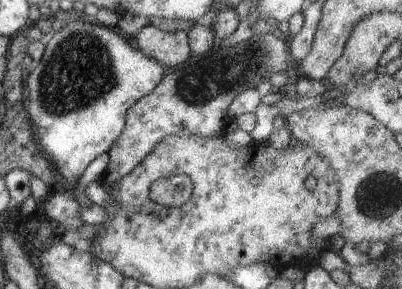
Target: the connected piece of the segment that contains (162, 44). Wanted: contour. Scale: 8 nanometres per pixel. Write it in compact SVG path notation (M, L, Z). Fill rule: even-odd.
M145 25L137 33L137 39L139 50L162 64L168 71L195 58L187 30L163 32L153 25Z

